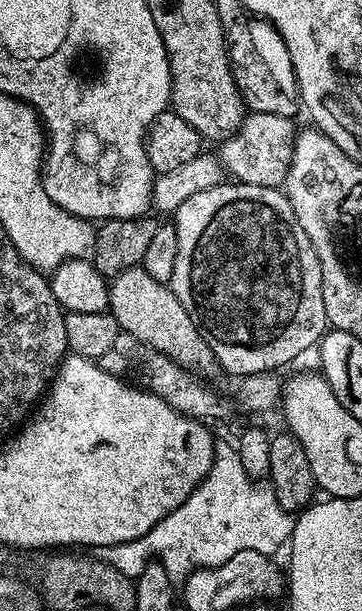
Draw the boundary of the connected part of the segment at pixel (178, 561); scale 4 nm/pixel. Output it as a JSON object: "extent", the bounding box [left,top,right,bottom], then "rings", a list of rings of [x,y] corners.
{"extent":[152,447,294,579],"rings":[[[230,447],[230,449],[223,450],[222,453],[221,450],[214,452],[213,461],[209,465],[209,470],[205,472],[203,480],[191,491],[191,495],[187,495],[187,499],[183,503],[179,503],[179,507],[175,507],[175,511],[171,511],[157,524],[157,533],[152,533],[153,537],[157,537],[157,549],[161,549],[161,553],[165,553],[165,559],[159,564],[163,567],[169,565],[166,573],[169,574],[170,578],[177,579],[178,577],[178,579],[184,579],[189,576],[189,574],[195,572],[196,569],[213,568],[221,563],[226,563],[227,559],[231,558],[231,555],[235,555],[237,551],[257,551],[266,555],[273,555],[273,552],[275,552],[280,545],[282,548],[282,546],[288,542],[289,538],[293,535],[294,518],[286,513],[285,509],[278,504],[277,497],[274,496],[272,488],[265,483],[260,485],[257,481],[260,480],[254,479],[250,474],[243,471],[236,448]]]}

